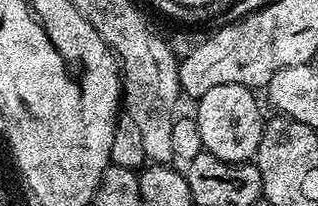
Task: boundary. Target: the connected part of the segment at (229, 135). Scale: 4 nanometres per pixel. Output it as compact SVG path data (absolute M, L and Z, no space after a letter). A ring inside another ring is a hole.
M218 84L210 92L199 95L194 111L198 130L202 132L205 151L218 160L227 162L252 162L258 152L258 144L264 136L266 114L260 111L253 87L242 84Z

